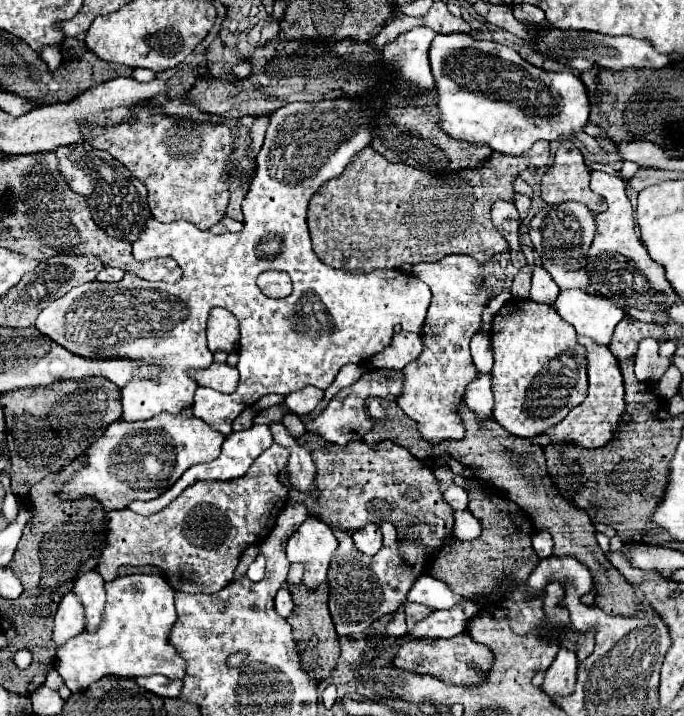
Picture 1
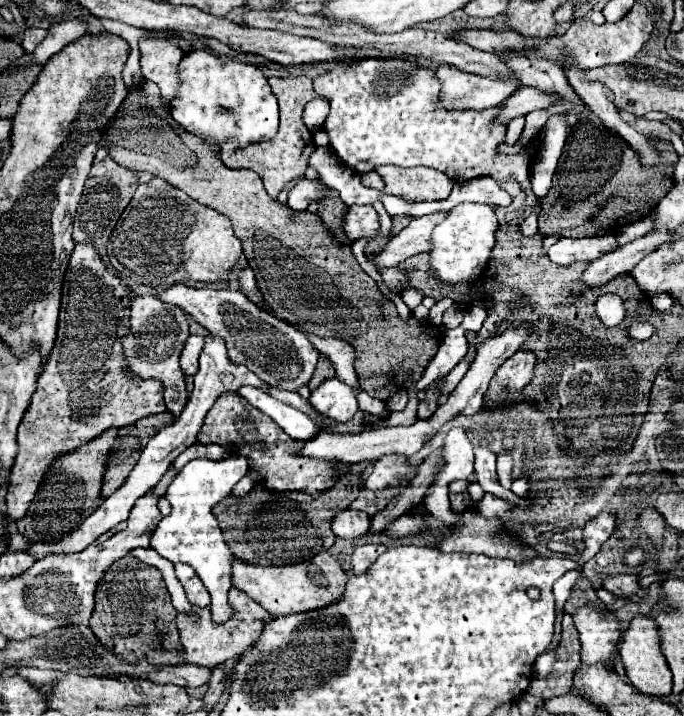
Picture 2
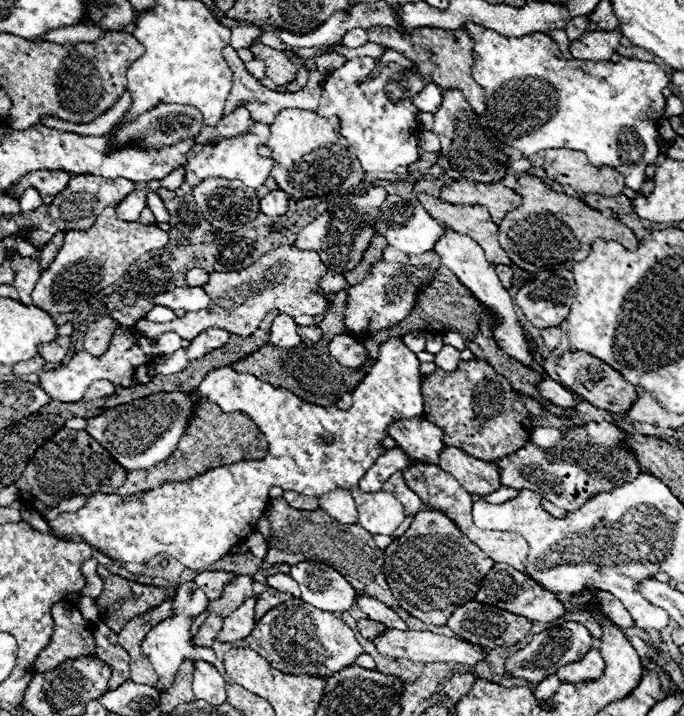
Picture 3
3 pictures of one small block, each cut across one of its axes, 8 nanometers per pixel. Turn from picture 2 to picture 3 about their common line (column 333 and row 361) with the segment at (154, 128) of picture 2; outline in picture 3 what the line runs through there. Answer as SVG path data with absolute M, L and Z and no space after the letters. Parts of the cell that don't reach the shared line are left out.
M340 292L338 298L332 302L332 306L326 310L324 320L320 322L322 340L318 344L304 344L302 342L300 346L290 348L290 350L266 344L260 350L252 352L250 356L246 356L246 358L230 364L230 366L236 372L252 374L252 376L256 376L256 378L260 378L260 380L264 380L272 386L286 388L306 402L312 402L312 404L318 404L318 406L334 406L344 392L354 390L364 378L364 372L340 366L328 350L328 344L336 334L348 334L344 324L342 324L342 318L344 318L344 292Z

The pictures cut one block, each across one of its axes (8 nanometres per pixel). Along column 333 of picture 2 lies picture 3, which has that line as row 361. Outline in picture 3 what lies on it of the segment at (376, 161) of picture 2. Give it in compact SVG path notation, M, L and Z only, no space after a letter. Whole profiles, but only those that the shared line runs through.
M120 324L116 330L114 330L114 336L112 336L112 342L110 342L110 348L106 354L102 356L92 356L88 352L78 352L76 356L72 356L72 360L58 368L58 370L48 370L48 372L40 372L40 388L52 398L52 400L60 400L60 402L80 402L86 388L94 382L94 380L110 380L116 388L130 388L132 382L130 382L130 376L136 372L136 368L140 364L148 364L152 362L156 356L162 356L162 354L172 354L176 352L182 344L182 338L176 334L176 332L164 332L162 336L158 336L158 342L152 344L150 338L142 336L134 326L124 326Z

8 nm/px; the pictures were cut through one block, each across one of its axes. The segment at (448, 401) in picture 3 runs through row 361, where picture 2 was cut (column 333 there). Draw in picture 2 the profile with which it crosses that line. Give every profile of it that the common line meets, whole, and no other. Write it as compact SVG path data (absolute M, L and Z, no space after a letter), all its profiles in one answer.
M226 392L218 396L212 410L206 414L202 430L198 432L200 444L220 444L230 454L242 454L248 458L248 464L252 470L258 470L264 478L264 486L268 490L304 490L308 494L318 494L322 490L332 488L334 484L334 462L328 460L314 460L314 458L302 458L298 454L298 442L286 436L266 414L258 412L254 406L250 406L242 396L236 392Z

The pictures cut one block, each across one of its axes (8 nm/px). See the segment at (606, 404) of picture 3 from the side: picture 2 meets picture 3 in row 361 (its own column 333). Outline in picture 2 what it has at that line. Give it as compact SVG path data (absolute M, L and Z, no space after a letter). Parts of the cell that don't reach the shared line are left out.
M320 552L310 560L286 566L258 566L244 562L240 558L232 558L232 586L248 594L272 616L306 612L332 604L342 596L344 584L346 584L346 572L342 570L340 562L328 552Z

